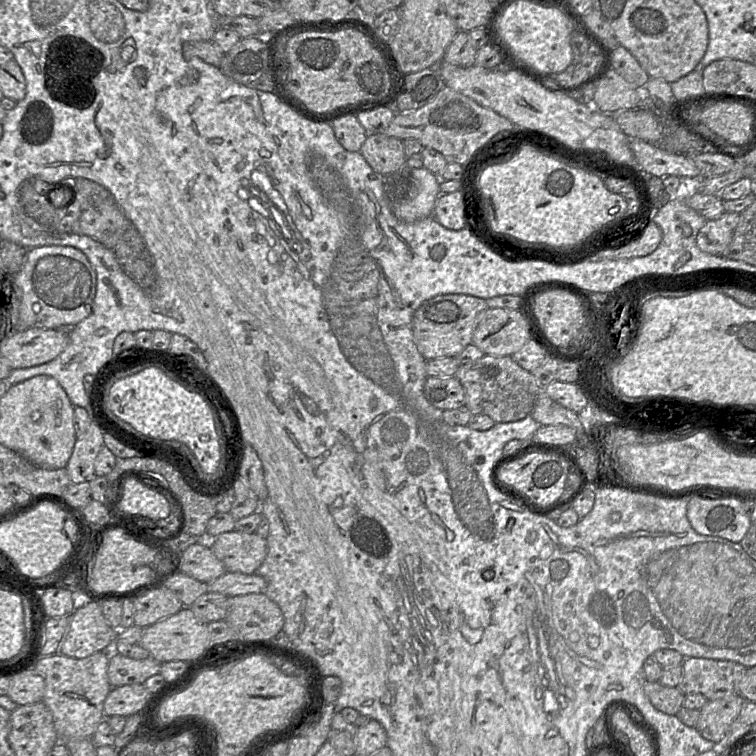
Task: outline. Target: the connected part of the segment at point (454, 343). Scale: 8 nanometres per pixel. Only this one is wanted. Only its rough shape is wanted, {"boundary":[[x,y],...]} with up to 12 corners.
{"boundary":[[467,294],[427,299],[411,321],[426,360],[455,357],[487,308]]}

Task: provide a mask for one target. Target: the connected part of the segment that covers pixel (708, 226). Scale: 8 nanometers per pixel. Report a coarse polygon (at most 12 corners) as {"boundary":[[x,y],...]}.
{"boundary":[[740,213],[707,220],[696,237],[698,248],[722,255]]}

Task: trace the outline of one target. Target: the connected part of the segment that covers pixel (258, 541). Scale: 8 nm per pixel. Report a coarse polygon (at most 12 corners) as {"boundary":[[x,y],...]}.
{"boundary":[[230,531],[209,540],[228,572],[256,574],[267,540]]}

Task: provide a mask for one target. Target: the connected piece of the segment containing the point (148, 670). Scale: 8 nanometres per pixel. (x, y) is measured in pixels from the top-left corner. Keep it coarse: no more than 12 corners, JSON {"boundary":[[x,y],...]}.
{"boundary":[[110,652],[111,687],[143,684],[161,663]]}

